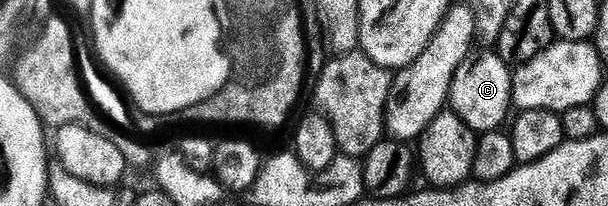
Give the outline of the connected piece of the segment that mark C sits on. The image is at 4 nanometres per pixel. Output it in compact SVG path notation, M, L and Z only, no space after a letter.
M484 51L481 57L469 56L458 67L452 80L450 94L451 112L458 114L476 134L495 133L508 117L508 108L513 108L512 74L509 62L504 61L499 52Z

